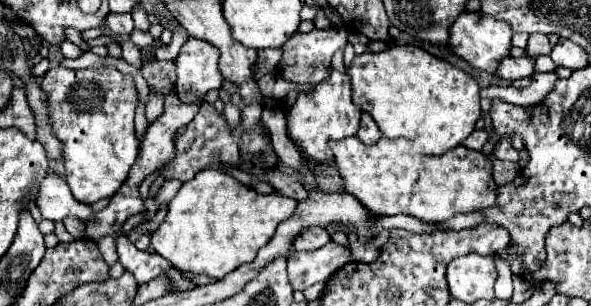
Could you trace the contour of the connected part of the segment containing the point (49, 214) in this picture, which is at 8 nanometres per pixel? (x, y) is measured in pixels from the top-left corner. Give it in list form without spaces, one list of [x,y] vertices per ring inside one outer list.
[[[47,170],[45,178],[39,186],[35,204],[41,212],[41,216],[47,220],[53,220],[53,222],[65,220],[67,216],[77,216],[83,222],[93,220],[91,208],[83,202],[77,202],[73,198],[67,182],[53,170]]]

